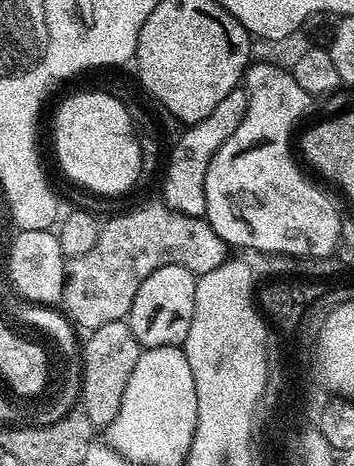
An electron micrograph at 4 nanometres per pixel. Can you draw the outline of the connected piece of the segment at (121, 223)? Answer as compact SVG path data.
M162 201L144 203L125 215L105 218L94 249L67 260L62 307L77 328L85 327L85 332L90 333L102 325L110 325L110 321L127 320L138 285L154 269L182 265L182 269L199 277L210 273L210 269L218 269L229 255L228 244L214 233L207 218L183 215Z

